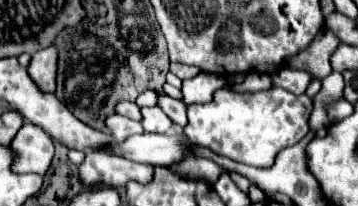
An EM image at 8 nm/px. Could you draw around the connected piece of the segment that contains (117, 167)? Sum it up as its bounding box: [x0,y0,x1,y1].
[80,153,154,187]

